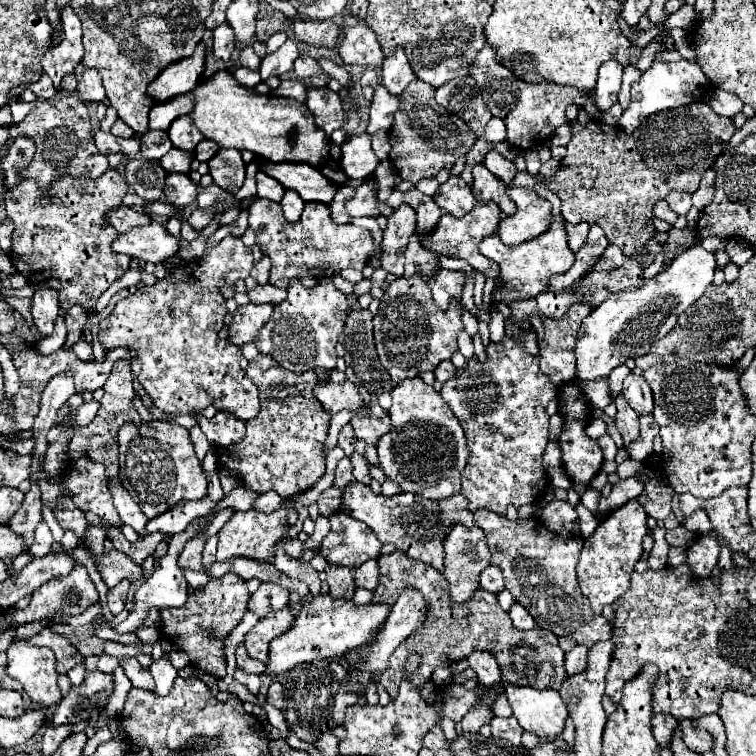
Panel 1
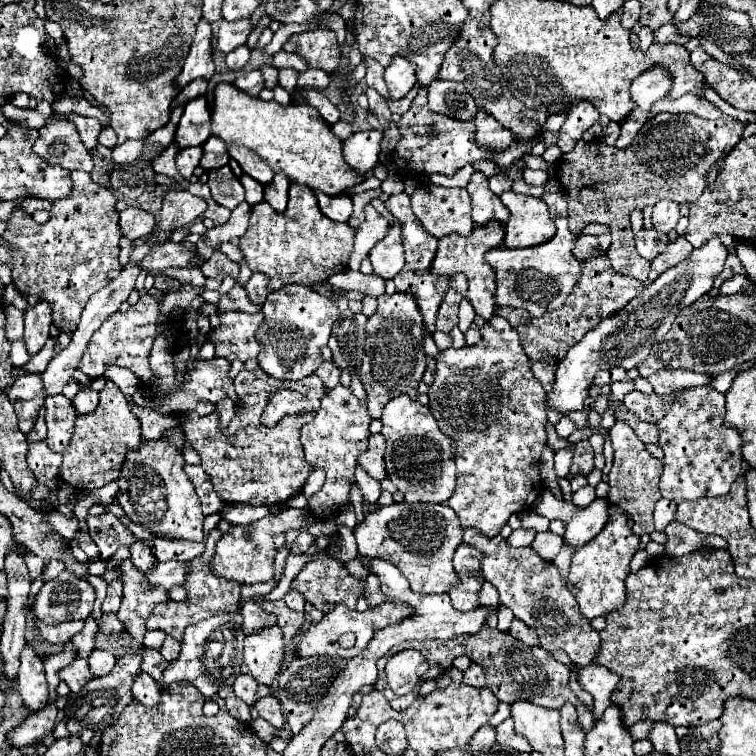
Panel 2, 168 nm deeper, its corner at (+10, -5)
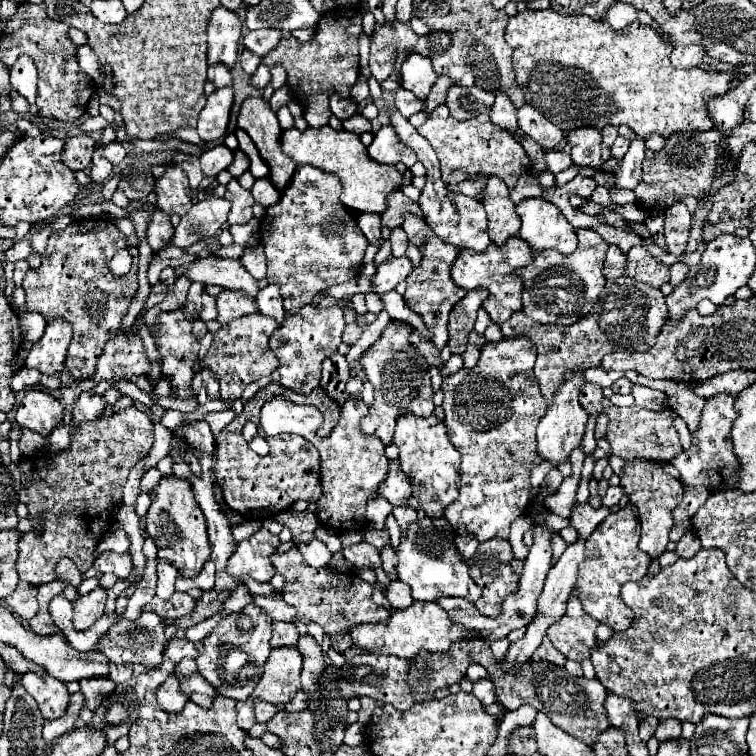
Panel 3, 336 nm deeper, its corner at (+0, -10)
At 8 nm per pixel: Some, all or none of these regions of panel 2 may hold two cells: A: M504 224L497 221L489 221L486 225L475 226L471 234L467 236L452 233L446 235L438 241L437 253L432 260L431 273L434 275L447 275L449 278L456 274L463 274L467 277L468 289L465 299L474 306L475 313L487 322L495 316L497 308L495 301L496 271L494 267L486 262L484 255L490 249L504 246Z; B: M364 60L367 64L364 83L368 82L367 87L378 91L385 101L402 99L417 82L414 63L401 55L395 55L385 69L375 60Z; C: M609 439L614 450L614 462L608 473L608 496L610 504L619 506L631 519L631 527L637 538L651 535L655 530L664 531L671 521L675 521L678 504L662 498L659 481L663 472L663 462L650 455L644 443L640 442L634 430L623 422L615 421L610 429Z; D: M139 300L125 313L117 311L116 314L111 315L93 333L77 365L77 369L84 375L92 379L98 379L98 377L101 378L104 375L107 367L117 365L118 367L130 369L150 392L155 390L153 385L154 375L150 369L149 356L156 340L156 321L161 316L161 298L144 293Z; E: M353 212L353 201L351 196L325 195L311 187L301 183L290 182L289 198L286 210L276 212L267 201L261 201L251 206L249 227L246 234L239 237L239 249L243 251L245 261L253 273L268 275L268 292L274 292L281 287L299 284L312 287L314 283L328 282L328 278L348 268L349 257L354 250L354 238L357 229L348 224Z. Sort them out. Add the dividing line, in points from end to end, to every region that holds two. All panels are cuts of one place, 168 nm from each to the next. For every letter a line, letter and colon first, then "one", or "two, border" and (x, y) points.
A: one
B: two, border (385, 69), (383, 77), (390, 98)
C: two, border (661, 498), (655, 503), (652, 513), (655, 529)
D: one
E: two, border (315, 190), (314, 194), (319, 208), (334, 221), (346, 224)

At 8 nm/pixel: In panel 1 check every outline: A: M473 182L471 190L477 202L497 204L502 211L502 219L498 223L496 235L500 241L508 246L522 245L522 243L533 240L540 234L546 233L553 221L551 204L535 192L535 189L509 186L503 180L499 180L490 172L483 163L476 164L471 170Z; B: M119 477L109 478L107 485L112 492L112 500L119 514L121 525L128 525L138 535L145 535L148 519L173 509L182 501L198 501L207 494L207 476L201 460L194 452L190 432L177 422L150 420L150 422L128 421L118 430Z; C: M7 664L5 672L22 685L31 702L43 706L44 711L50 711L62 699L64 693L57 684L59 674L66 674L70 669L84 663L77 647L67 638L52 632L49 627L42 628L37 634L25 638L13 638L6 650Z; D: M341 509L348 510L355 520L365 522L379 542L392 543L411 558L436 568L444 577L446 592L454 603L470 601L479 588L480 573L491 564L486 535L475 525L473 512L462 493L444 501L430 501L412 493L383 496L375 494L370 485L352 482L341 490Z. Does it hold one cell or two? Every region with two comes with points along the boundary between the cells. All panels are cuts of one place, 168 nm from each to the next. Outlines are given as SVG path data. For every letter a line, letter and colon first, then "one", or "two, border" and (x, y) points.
A: two, border (508, 187), (506, 193), (514, 203), (515, 210), (503, 217)
B: two, border (119, 476), (119, 480), (128, 491), (130, 497), (147, 519)
C: two, border (11, 644), (25, 642), (46, 646), (54, 654), (57, 664), (56, 670), (59, 673)
D: two, border (475, 525), (468, 527), (456, 522), (446, 529), (441, 540), (444, 555), (441, 572)

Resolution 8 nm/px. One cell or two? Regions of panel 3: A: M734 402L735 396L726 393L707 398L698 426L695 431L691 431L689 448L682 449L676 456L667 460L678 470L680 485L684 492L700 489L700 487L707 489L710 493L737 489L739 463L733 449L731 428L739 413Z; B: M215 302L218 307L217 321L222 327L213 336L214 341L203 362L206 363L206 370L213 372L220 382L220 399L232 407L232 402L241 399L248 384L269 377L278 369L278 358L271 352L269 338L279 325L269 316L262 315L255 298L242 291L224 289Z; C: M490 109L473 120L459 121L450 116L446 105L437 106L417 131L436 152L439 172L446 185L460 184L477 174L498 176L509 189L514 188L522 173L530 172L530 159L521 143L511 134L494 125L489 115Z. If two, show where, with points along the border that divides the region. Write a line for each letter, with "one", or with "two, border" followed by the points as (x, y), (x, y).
A: one
B: two, border (259, 311), (236, 317), (222, 325)
C: one

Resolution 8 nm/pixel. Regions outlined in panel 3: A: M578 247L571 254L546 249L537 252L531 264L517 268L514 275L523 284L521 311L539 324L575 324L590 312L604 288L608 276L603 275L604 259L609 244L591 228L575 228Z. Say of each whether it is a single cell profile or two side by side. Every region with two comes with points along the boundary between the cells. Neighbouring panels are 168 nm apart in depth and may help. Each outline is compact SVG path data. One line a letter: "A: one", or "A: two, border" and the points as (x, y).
A: one

